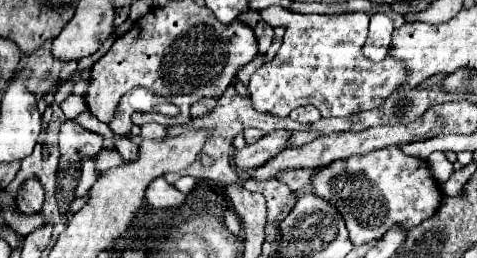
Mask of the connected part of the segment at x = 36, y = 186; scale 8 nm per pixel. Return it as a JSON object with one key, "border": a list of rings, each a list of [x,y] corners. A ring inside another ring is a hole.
{"border":[[[28,179],[16,195],[18,211],[24,213],[24,215],[34,215],[34,213],[40,213],[42,203],[44,203],[44,189],[42,189],[40,181]]]}

